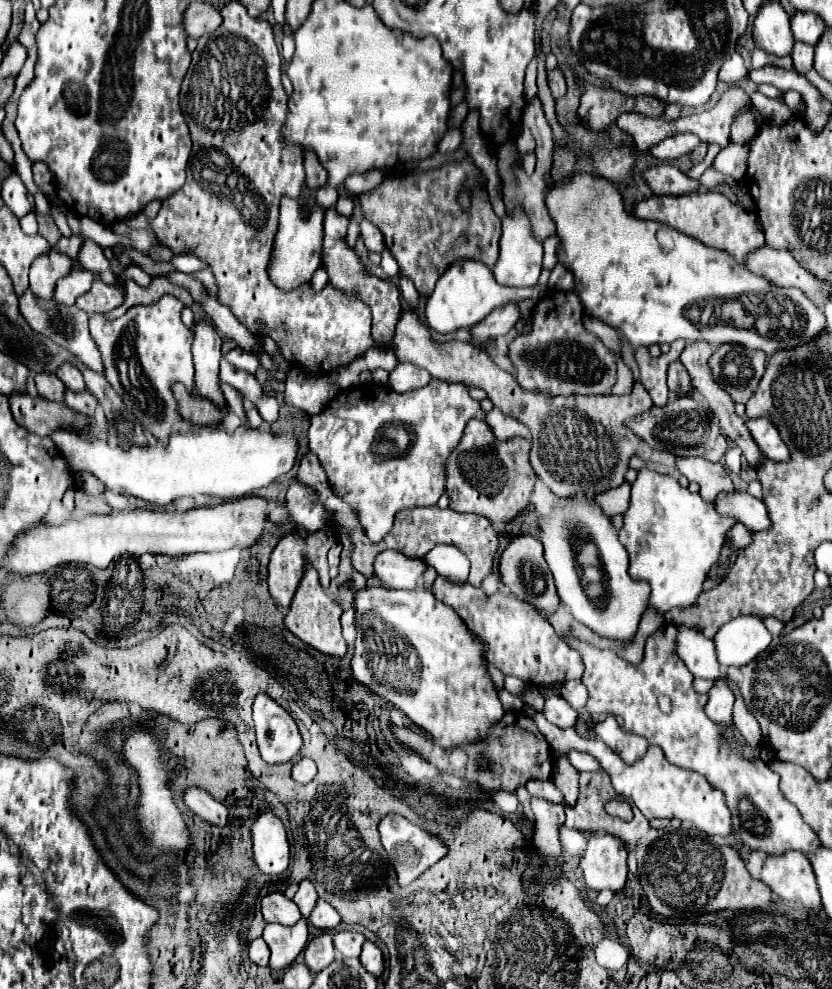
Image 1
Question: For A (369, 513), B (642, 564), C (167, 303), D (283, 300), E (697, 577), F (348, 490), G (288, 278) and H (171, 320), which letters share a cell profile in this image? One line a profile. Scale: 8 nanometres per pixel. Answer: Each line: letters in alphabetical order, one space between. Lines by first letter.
A F
B E
C H
D
G

